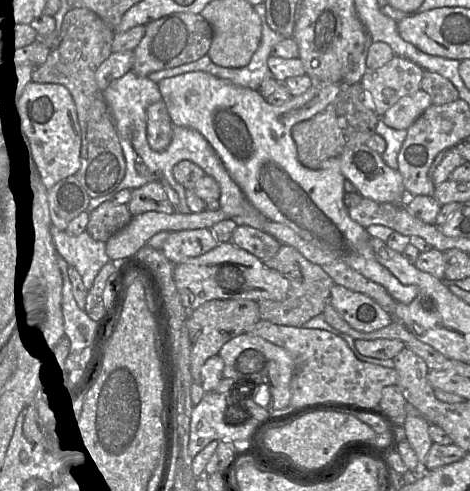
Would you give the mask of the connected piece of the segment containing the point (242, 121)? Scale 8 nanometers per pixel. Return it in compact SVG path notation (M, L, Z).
M203 71L165 78L160 80L157 86L173 125L192 128L208 141L232 180L266 219L288 226L324 253L383 286L397 302L409 304L417 296L416 285L403 285L377 261L371 245L371 235L366 228L350 218L343 201L345 177L341 172L339 157L328 159L318 169L307 168L298 159L297 146L291 135L292 127L323 111L343 88L341 83L314 83L306 92L293 96L280 106L267 103L258 90L237 86Z

